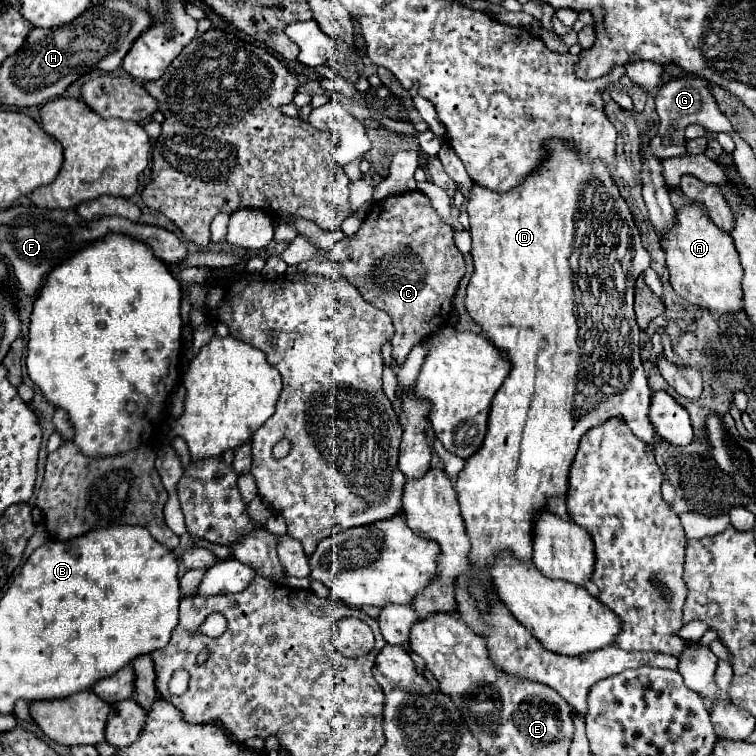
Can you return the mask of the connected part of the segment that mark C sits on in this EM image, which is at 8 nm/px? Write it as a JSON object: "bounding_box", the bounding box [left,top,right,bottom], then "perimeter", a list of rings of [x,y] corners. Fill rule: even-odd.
{"bounding_box":[300,190,464,364],"perimeter":[[[414,190],[384,198],[354,238],[340,240],[326,254],[314,254],[300,270],[324,278],[342,276],[372,306],[384,310],[394,322],[392,356],[402,364],[414,344],[450,320],[452,300],[464,276],[464,256],[454,246],[452,226],[438,216],[426,194]]]}

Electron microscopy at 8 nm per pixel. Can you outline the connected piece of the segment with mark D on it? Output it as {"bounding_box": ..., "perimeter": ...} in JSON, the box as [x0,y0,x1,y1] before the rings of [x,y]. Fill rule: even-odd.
{"bounding_box":[456,138,654,714],"perimeter":[[[550,138],[544,144],[544,158],[534,174],[528,174],[520,186],[506,194],[474,184],[468,192],[468,216],[472,236],[474,274],[466,290],[466,312],[484,330],[490,342],[504,350],[512,360],[512,370],[494,396],[488,434],[482,448],[466,460],[456,480],[458,502],[466,522],[466,534],[472,542],[474,576],[488,586],[492,612],[480,614],[466,586],[468,576],[458,578],[458,618],[476,634],[486,638],[490,658],[500,670],[534,678],[554,688],[572,708],[586,714],[586,694],[590,686],[626,668],[640,668],[642,654],[624,652],[608,646],[582,656],[560,656],[546,650],[534,636],[504,608],[492,590],[488,566],[496,550],[510,548],[518,558],[532,556],[532,520],[546,506],[546,500],[568,490],[568,470],[576,454],[578,442],[592,426],[608,418],[620,418],[634,430],[654,454],[654,428],[648,420],[652,390],[648,386],[640,360],[640,328],[634,316],[634,282],[650,266],[650,254],[640,242],[640,232],[632,220],[626,200],[620,196],[610,170],[600,160],[588,160],[576,154],[572,140]]]}

